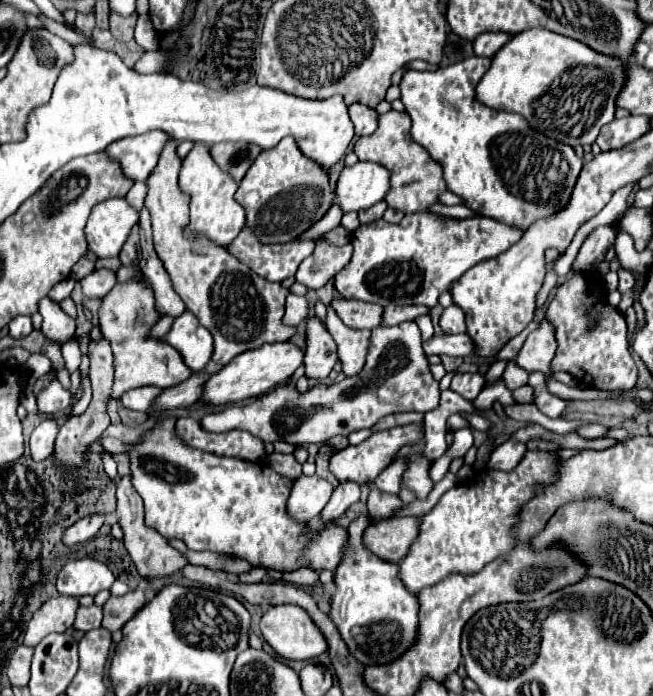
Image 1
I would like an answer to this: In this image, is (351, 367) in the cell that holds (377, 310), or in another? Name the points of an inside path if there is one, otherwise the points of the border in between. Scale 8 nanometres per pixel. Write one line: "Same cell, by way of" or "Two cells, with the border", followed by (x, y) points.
Two cells, with the border (331, 304), (334, 307), (335, 313), (337, 313), (347, 327), (351, 329), (372, 330)

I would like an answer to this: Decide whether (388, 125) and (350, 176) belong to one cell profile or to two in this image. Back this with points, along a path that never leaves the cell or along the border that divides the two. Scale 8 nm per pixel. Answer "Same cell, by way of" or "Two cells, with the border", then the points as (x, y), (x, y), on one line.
Two cells, with the border (359, 160), (380, 163), (390, 171), (391, 186), (389, 192), (387, 193), (387, 196), (385, 197), (385, 200)

